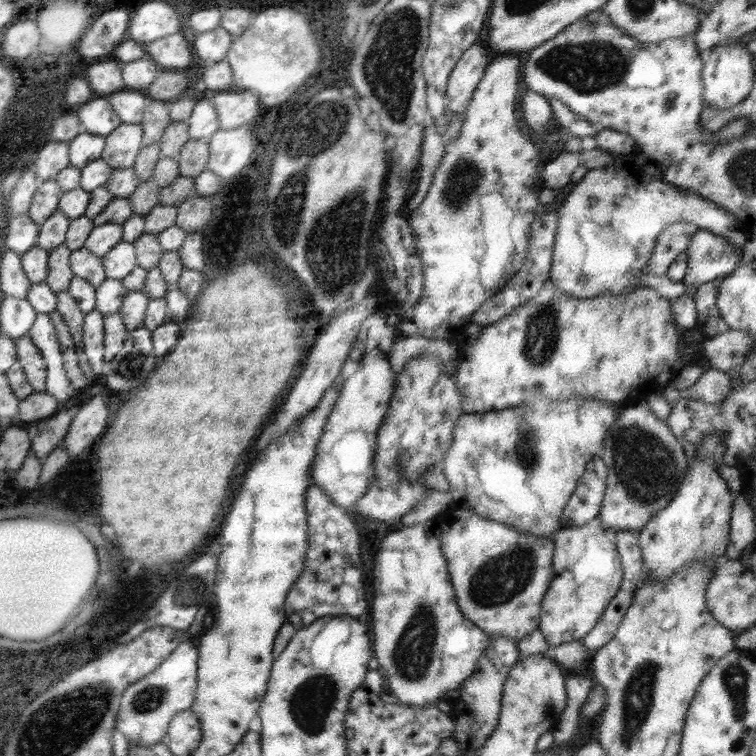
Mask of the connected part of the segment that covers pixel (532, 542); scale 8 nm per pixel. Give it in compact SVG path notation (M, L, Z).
M452 506L439 518L436 525L441 536L442 553L448 563L451 585L454 587L458 607L462 615L473 622L489 637L507 636L511 640L520 640L539 626L542 600L553 579L552 558L554 558L554 539L556 532L536 537L530 533L520 533L508 525L486 520L471 510Z

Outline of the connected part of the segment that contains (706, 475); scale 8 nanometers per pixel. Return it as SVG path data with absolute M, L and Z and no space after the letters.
M707 432L696 447L698 457L694 457L694 465L685 472L674 498L636 533L644 559L645 579L667 580L690 561L725 556L734 492L716 471L716 466L723 464L726 450L723 432Z

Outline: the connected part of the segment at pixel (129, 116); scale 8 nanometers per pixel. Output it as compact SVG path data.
M126 88L123 91L114 92L109 98L109 103L121 118L121 122L134 125L142 122L148 101L143 91L128 91Z

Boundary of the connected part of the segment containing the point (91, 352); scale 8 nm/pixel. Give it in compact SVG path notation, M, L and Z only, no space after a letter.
M96 308L85 314L83 324L84 352L95 375L105 372L105 368L107 367L104 360L103 322L103 314Z

